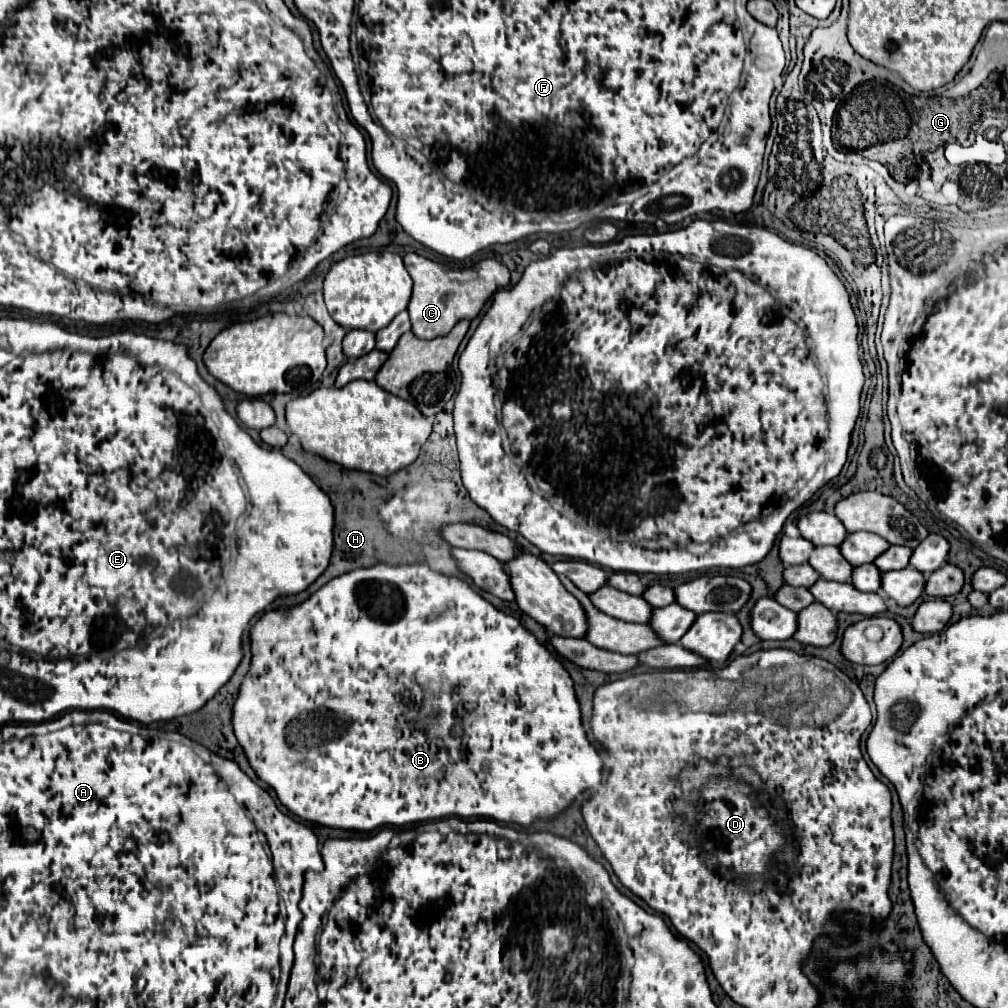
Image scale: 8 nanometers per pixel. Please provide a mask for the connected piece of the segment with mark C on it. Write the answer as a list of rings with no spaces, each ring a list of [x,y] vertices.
[[[407,253],[403,257],[405,267],[413,279],[413,295],[409,301],[409,317],[411,317],[411,325],[413,325],[413,333],[419,339],[433,339],[433,337],[443,337],[449,333],[449,329],[453,329],[453,325],[461,319],[473,319],[479,315],[481,307],[485,305],[485,301],[497,291],[509,285],[509,269],[495,261],[495,259],[483,259],[479,261],[473,269],[469,269],[467,273],[461,273],[463,279],[459,279],[459,283],[453,287],[449,273],[445,271],[443,265],[425,259],[417,253]]]

